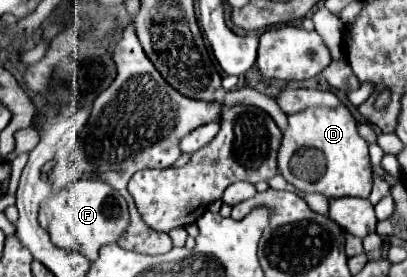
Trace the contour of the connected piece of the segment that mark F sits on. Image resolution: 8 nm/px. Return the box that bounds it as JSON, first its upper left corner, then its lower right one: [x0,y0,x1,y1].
[48,179,130,261]

